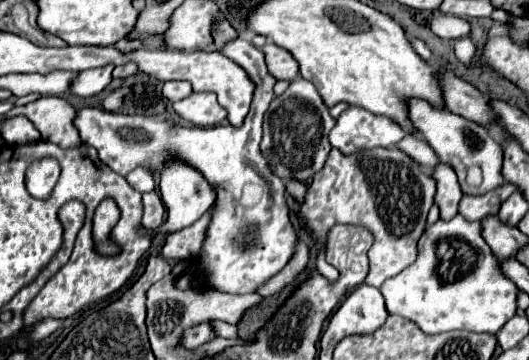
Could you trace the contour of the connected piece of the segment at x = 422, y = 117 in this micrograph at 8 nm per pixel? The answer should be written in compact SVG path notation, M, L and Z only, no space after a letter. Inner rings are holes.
M422 99L410 101L408 111L410 111L410 119L412 119L414 127L432 145L432 149L438 153L442 163L446 163L454 169L454 173L458 175L460 187L466 195L482 195L486 191L492 191L492 189L504 185L504 177L500 173L502 171L502 145L498 141L494 141L486 129L482 129L480 125L474 125L472 121L466 121L464 117L456 117L448 109L434 109L430 103L426 103ZM472 165L482 169L480 187L470 187L466 183L466 171Z

